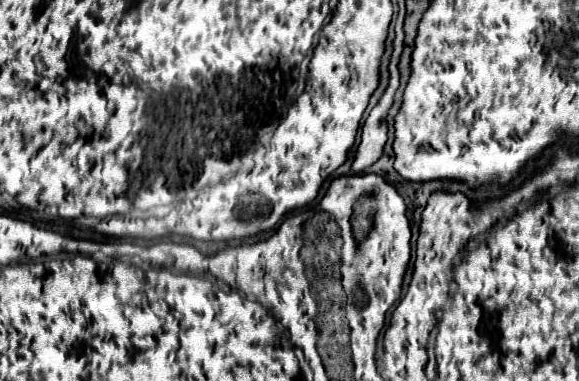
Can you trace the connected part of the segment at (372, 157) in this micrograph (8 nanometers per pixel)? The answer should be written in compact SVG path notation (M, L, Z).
M396 36L392 42L392 54L390 54L390 62L388 62L388 72L390 72L390 82L388 88L384 90L380 102L370 110L364 126L362 126L362 142L356 150L356 160L352 164L352 172L360 174L366 168L370 168L374 162L378 162L378 158L382 156L382 148L388 140L388 128L384 122L384 116L394 100L394 92L398 88L398 56L402 52L402 38Z

